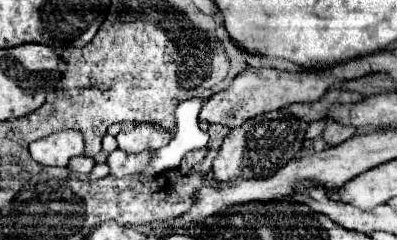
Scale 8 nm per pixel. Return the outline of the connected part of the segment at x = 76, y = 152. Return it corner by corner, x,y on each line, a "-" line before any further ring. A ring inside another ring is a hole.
78,130
50,134
30,144
30,156
42,166
68,166
70,158
84,154
84,140

